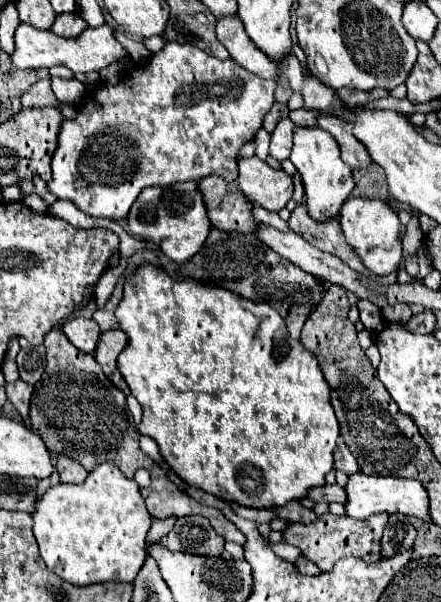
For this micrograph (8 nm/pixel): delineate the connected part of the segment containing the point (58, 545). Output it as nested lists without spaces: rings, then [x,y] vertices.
[[[101,464],[89,472],[81,484],[51,486],[35,504],[31,514],[33,534],[41,556],[51,572],[73,586],[89,586],[99,582],[133,582],[145,560],[145,538],[151,528],[151,514],[139,494],[135,480],[129,480],[117,466]]]

